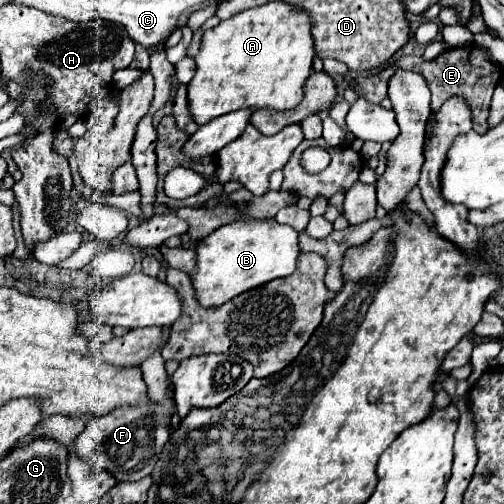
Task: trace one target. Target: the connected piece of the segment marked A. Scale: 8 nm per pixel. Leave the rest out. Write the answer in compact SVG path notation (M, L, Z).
M274 1L264 7L254 7L236 13L234 17L220 21L218 27L204 31L200 51L194 57L196 75L188 83L188 109L190 117L204 125L214 117L238 111L238 109L294 109L304 97L304 81L312 73L314 41L310 35L310 17L304 11L296 11L282 1Z

